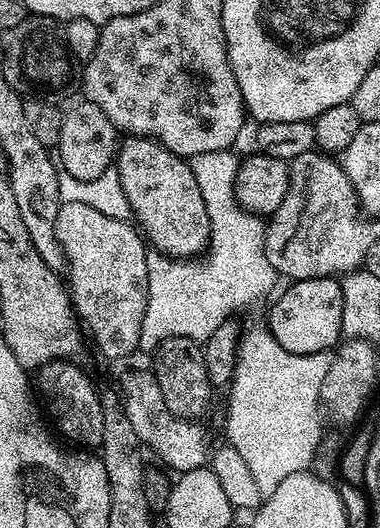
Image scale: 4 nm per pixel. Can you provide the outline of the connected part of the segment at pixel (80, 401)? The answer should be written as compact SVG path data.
M72 360L47 362L45 366L35 371L34 382L38 387L42 402L42 397L44 397L44 402L48 405L48 414L53 422L51 425L53 427L56 425L72 441L69 443L80 448L96 448L102 440L102 424L104 423L100 394L95 384L76 365L77 363Z

